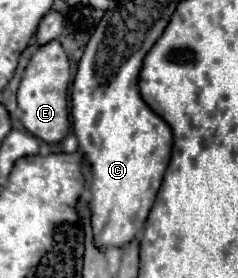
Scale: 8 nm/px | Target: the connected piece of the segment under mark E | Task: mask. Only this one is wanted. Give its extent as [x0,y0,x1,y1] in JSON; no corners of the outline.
[17,40,71,144]

